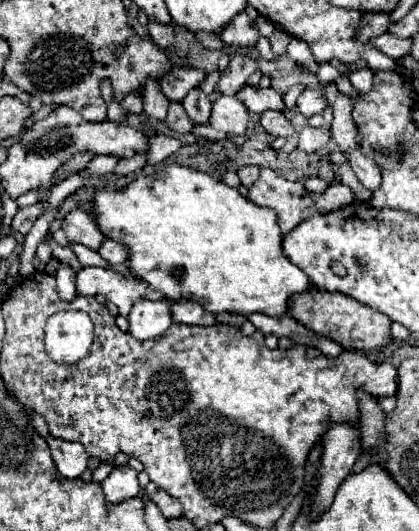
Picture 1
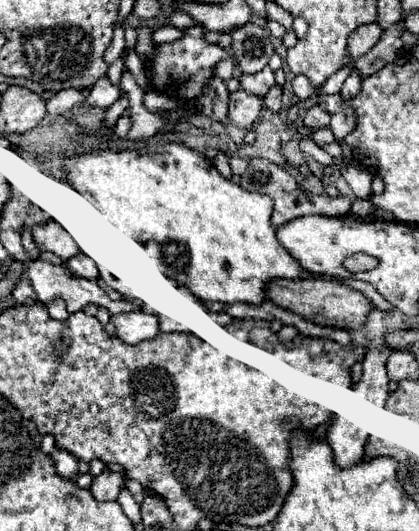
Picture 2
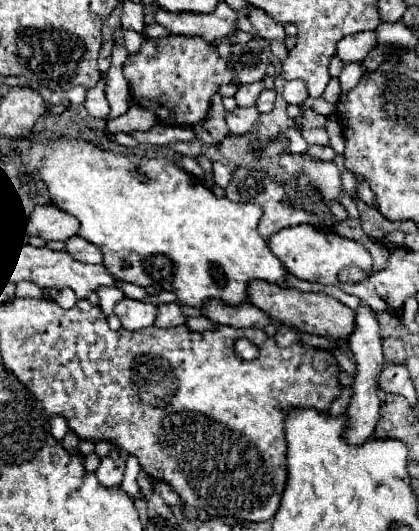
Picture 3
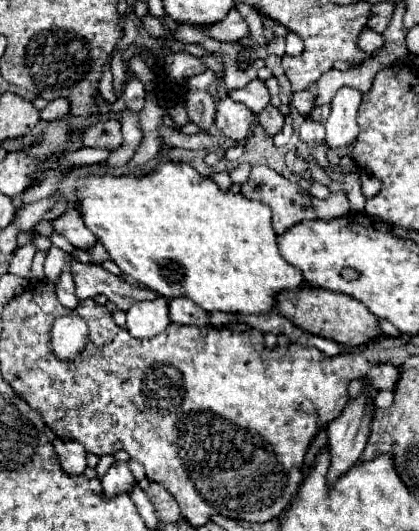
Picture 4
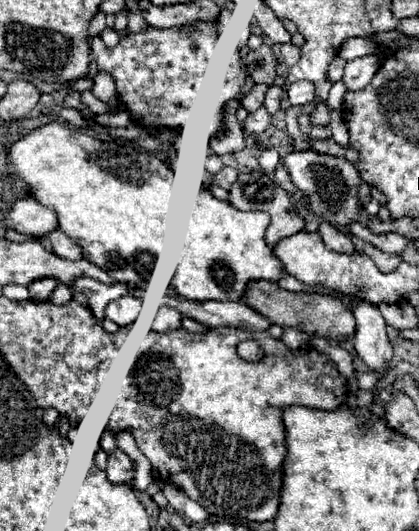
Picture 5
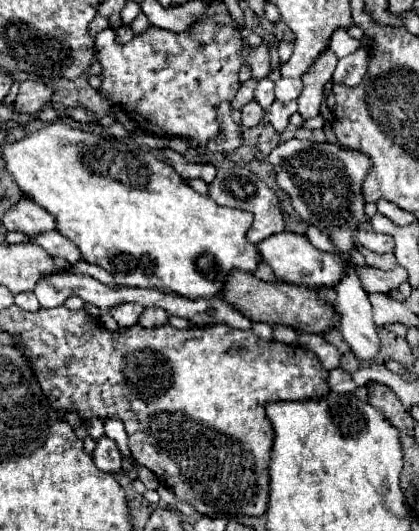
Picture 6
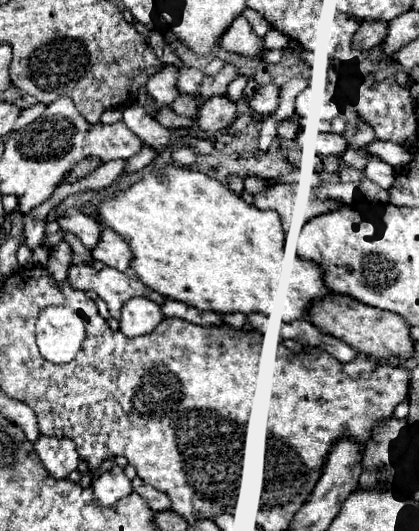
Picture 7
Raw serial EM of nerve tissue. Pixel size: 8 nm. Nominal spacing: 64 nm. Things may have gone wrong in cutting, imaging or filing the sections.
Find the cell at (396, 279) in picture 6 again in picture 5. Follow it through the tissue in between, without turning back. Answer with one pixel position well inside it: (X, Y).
(303, 256)

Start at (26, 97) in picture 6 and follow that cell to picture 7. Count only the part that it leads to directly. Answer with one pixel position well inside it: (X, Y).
(1, 121)

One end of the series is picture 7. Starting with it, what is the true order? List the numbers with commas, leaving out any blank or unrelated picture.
7, 1, 4, 2, 3, 5, 6

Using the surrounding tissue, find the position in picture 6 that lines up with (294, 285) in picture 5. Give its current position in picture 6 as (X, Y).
(285, 281)

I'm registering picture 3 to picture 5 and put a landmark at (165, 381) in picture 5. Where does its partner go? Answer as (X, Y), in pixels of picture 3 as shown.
(159, 379)

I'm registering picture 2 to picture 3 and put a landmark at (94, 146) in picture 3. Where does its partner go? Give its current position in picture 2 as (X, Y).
(102, 133)

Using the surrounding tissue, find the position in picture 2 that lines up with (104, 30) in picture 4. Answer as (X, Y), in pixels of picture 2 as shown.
(109, 22)

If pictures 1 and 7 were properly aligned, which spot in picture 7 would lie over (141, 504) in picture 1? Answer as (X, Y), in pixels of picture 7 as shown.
(129, 501)

